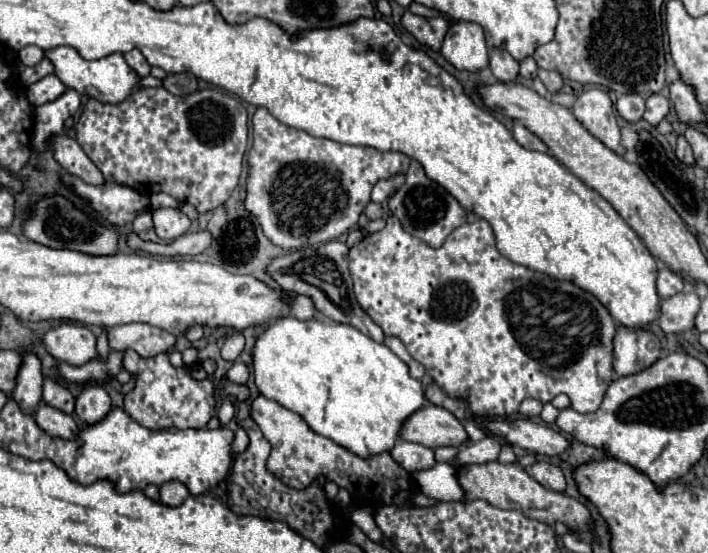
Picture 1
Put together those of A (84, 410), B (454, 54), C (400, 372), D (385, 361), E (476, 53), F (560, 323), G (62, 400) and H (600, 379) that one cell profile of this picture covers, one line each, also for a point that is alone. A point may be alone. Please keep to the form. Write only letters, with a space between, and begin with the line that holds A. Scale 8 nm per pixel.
A
B E
C D
F H
G

